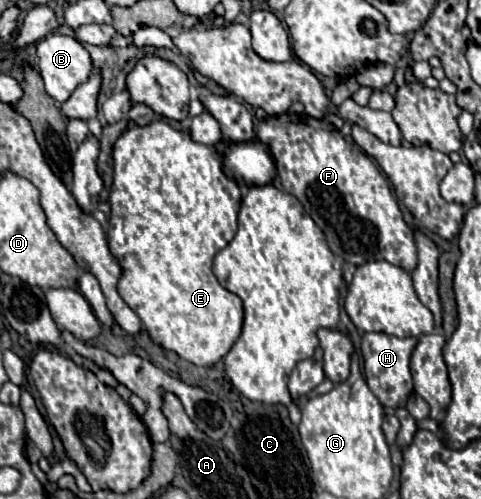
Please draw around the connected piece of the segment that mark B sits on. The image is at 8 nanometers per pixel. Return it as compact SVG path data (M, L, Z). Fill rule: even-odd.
M50 33L38 41L36 49L38 49L38 67L40 67L42 81L46 85L46 93L54 101L58 101L58 103L66 101L78 85L88 81L88 77L92 73L92 59L90 59L90 53L82 47L82 43L76 41L74 37Z

